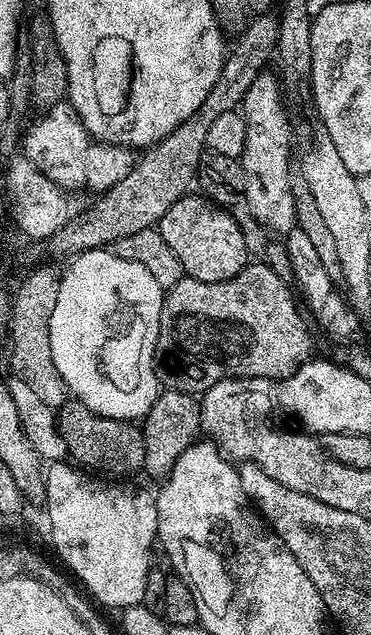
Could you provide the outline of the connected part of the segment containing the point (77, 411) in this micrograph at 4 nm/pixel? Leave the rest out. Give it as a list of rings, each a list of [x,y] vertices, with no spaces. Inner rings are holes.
[[[74,399],[68,400],[66,405],[58,406],[57,416],[59,430],[65,439],[67,452],[72,462],[103,475],[135,473],[143,469],[145,439],[142,428],[136,422],[102,417],[89,411],[89,407],[85,407]],[[95,469],[100,469],[100,471]]]

